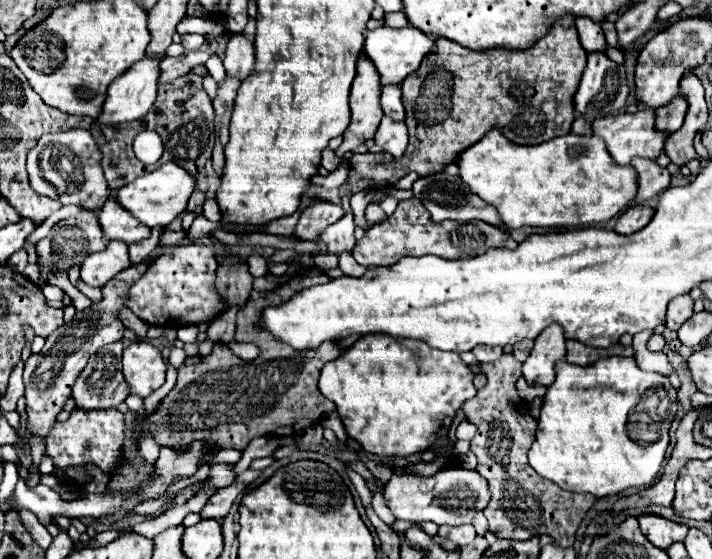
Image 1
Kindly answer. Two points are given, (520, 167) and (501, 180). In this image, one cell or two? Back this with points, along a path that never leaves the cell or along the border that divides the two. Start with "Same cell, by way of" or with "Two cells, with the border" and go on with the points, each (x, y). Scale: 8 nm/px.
Same cell, by way of (508, 166)

